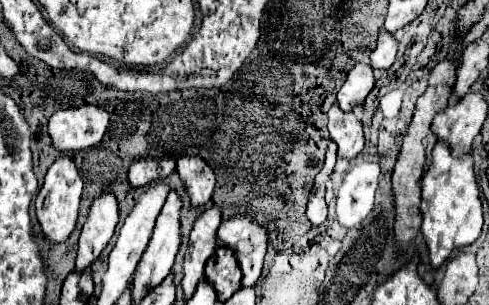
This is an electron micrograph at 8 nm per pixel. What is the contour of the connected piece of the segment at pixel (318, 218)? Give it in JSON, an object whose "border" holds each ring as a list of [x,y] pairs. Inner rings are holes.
{"border":[[[329,142],[327,148],[327,158],[325,158],[325,166],[321,168],[321,172],[315,176],[315,184],[309,196],[309,204],[307,204],[307,218],[313,226],[321,226],[327,220],[327,204],[325,204],[325,182],[333,172],[335,166],[335,158],[337,158],[337,146],[335,142]]]}

